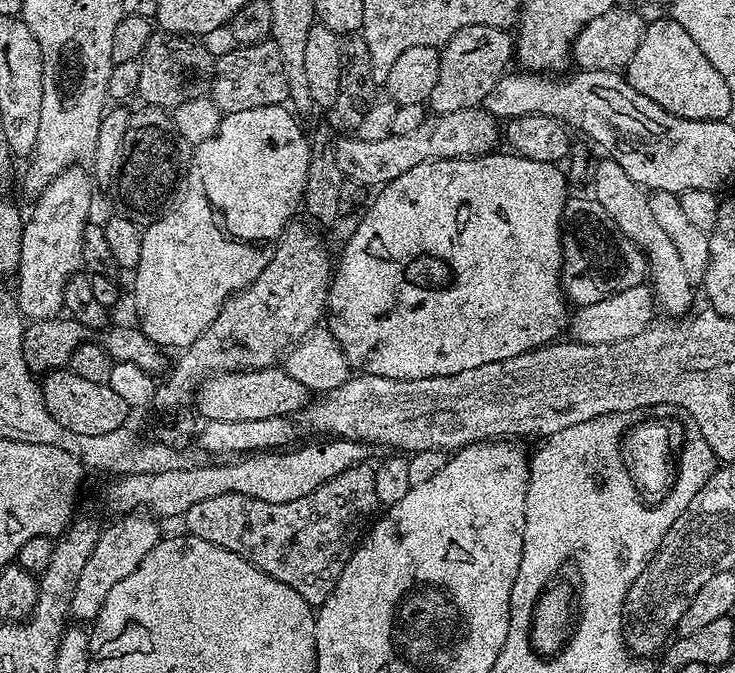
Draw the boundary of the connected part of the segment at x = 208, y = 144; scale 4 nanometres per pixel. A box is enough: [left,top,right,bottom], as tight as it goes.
[132,104,311,350]

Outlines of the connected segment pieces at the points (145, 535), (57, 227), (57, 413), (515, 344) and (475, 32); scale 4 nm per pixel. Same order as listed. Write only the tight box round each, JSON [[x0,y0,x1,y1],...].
[[71,514,162,621],[14,166,94,321],[42,368,130,434],[326,154,570,380],[426,26,514,113]]

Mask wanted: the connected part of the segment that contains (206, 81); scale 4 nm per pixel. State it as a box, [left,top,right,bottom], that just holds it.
[138,31,214,110]

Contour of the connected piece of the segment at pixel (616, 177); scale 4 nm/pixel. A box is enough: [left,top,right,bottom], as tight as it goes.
[591,158,694,318]

